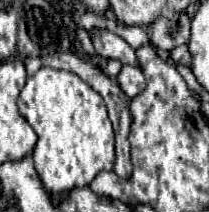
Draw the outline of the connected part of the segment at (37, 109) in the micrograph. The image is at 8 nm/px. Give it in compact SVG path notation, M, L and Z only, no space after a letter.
M41 67L27 79L17 105L19 113L39 135L33 163L49 193L61 195L87 187L99 171L113 169L113 127L105 101L81 77L71 71Z

